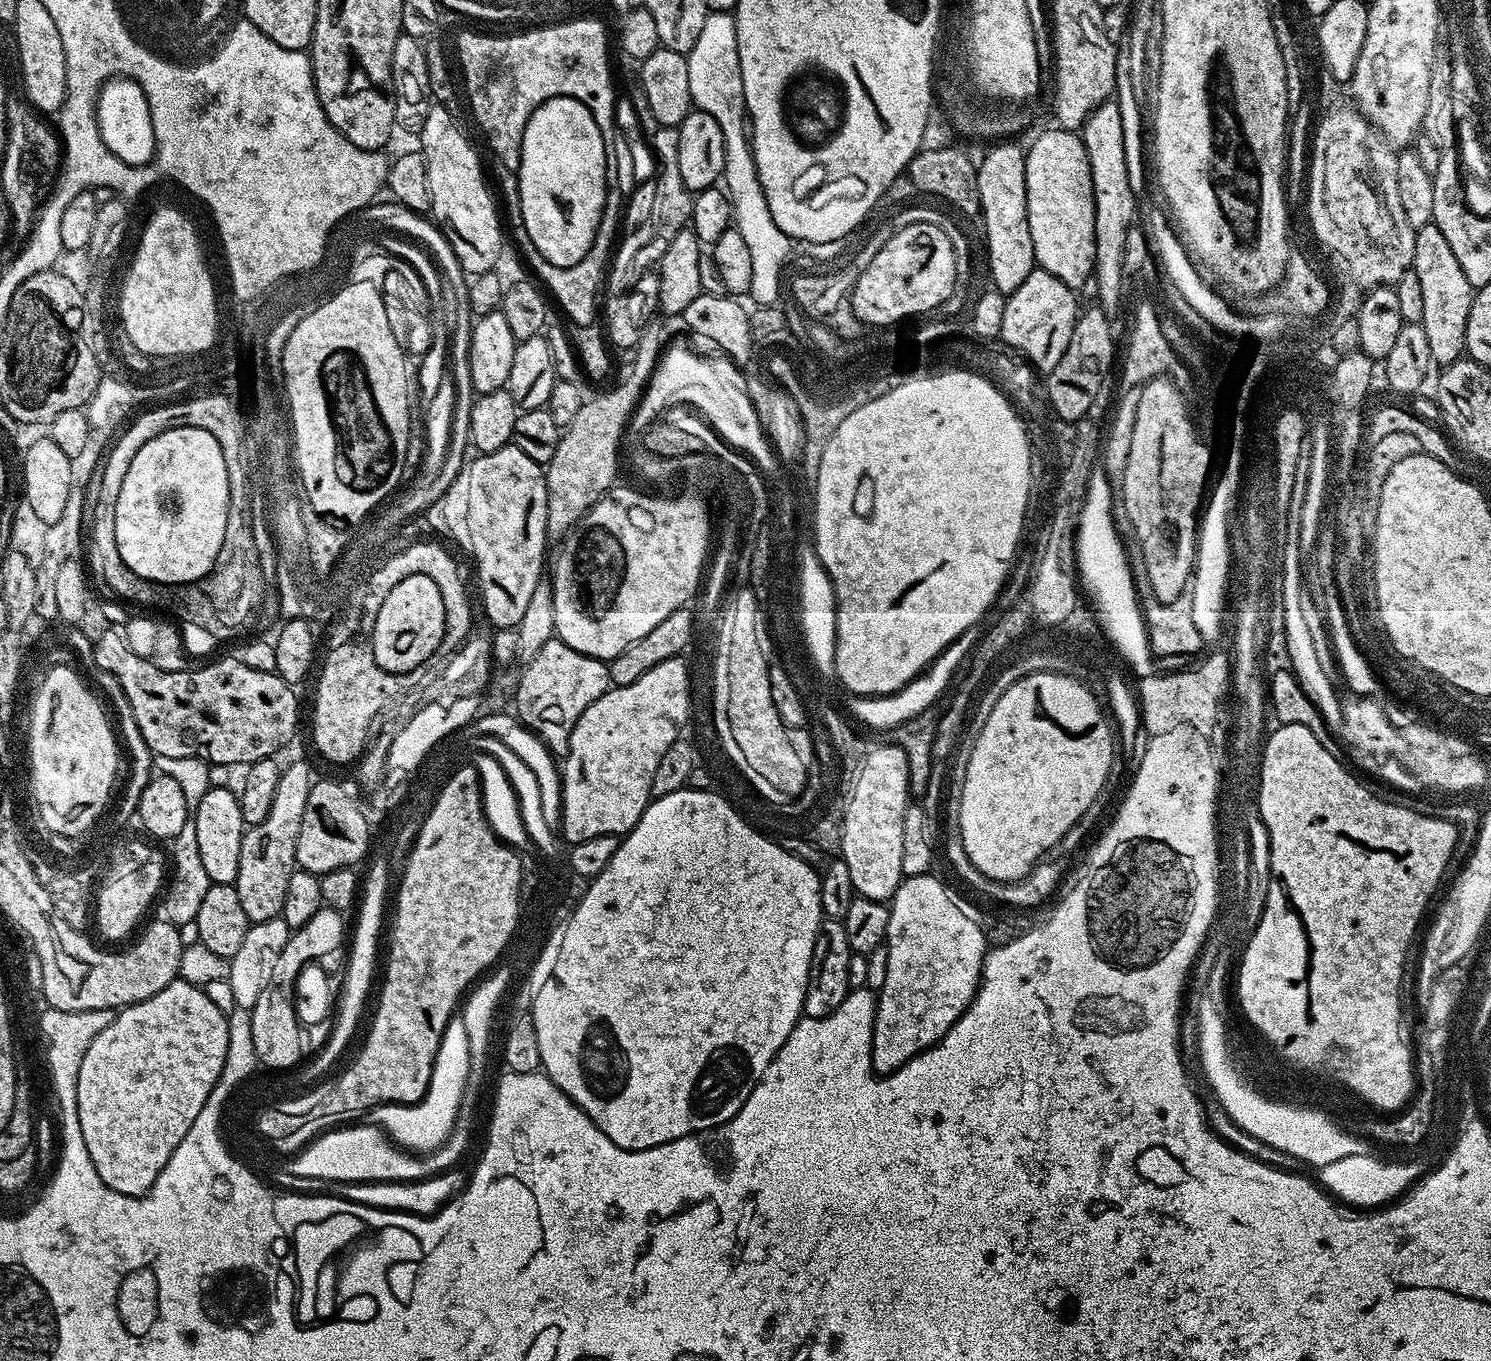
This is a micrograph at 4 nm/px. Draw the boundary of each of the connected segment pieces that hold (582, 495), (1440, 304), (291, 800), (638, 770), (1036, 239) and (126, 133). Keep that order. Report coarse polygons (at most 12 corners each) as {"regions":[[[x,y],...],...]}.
{"regions":[[[644,329],[617,388],[585,399],[546,465],[549,541],[617,483],[620,439],[669,347]],[[1435,222],[1416,233],[1414,270],[1433,361],[1466,352],[1474,289]],[[285,767],[244,833],[235,885],[252,924],[275,920],[298,868],[312,768]],[[670,658],[609,687],[562,760],[569,845],[623,838],[684,719]],[[1052,126],[1024,157],[1039,271],[1080,290],[1096,267],[1083,139]],[[135,80],[96,93],[102,142],[122,162],[156,155],[146,94]]]}

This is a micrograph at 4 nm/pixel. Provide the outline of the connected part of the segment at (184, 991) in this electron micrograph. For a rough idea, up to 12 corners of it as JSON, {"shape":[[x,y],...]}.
{"shape":[[172,980],[78,1070],[98,1178],[151,1192],[222,1074],[228,1016]]}

